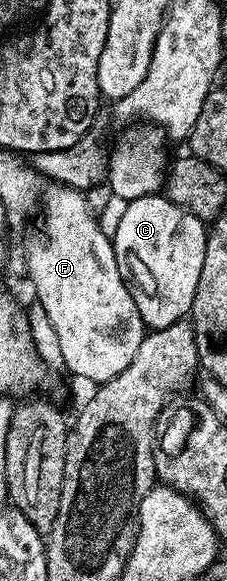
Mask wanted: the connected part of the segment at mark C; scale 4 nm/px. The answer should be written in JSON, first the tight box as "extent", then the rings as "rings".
{"extent":[112,192,207,330],"rings":[[[158,192],[127,201],[122,208],[118,227],[112,230],[116,264],[126,279],[132,300],[136,300],[143,327],[163,330],[174,322],[183,321],[190,313],[190,305],[196,296],[196,284],[200,284],[200,267],[204,265],[207,223]]]}

